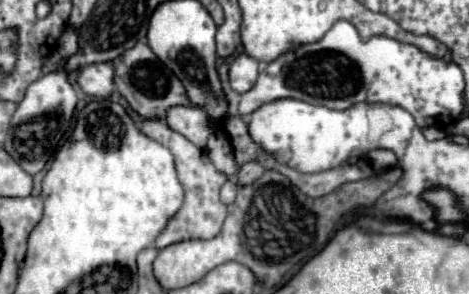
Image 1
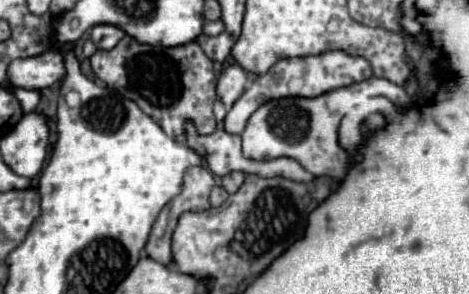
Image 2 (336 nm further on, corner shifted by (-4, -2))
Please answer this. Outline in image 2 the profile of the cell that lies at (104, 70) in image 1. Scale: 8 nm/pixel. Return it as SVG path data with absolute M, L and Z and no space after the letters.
M49 49L39 57L29 57L27 61L15 61L15 65L11 65L13 87L45 89L63 77L65 65L59 49Z

